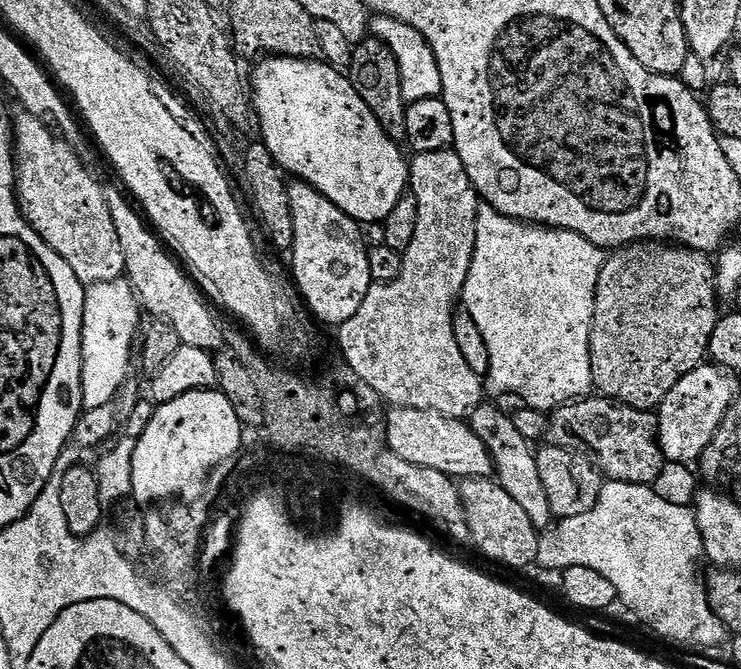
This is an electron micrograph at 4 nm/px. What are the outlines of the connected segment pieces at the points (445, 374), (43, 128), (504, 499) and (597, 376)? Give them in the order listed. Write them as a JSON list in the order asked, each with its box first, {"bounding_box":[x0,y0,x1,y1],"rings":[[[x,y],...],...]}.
[{"bounding_box":[338,148,486,420],"rings":[[[452,148],[413,155],[408,169],[408,183],[411,196],[418,202],[418,226],[414,229],[414,239],[402,254],[402,274],[398,274],[398,278],[389,284],[373,283],[366,294],[366,302],[358,306],[356,313],[345,324],[339,325],[338,351],[353,372],[381,395],[385,405],[437,412],[451,420],[464,420],[481,406],[486,388],[482,377],[470,370],[466,358],[462,358],[462,353],[458,351],[452,319],[461,303],[464,283],[470,274],[478,210],[482,207],[482,201],[470,182],[470,174],[466,174],[466,166],[462,166],[462,158],[458,158]]]},{"bounding_box":[14,114,124,286],"rings":[[[20,114],[14,120],[14,155],[16,158],[16,199],[20,201],[20,212],[31,226],[74,270],[80,283],[85,286],[119,280],[124,276],[122,242],[118,242],[118,230],[114,230],[114,218],[110,218],[110,206],[106,202],[106,188],[92,177],[92,172],[80,161],[77,149],[63,136],[34,116]]]},{"bounding_box":[458,476,541,568],"rings":[[[479,476],[474,480],[459,481],[458,485],[461,504],[465,510],[465,520],[469,523],[470,540],[472,544],[476,543],[477,550],[508,568],[528,568],[531,564],[535,565],[538,561],[541,533],[537,531],[526,510],[518,506],[495,479]]]},{"bounding_box":[590,242,722,409],"rings":[[[641,242],[639,244],[626,244],[622,248],[615,249],[605,259],[596,287],[596,305],[594,306],[592,333],[590,334],[590,366],[592,367],[593,389],[605,398],[631,408],[659,409],[660,403],[666,398],[666,394],[670,394],[670,390],[674,390],[674,386],[678,386],[678,382],[682,382],[682,378],[686,378],[686,374],[690,374],[705,363],[710,334],[714,334],[714,326],[722,315],[722,309],[716,305],[716,300],[718,301],[716,266],[709,253],[695,252],[693,248],[673,246],[668,242]]]}]

